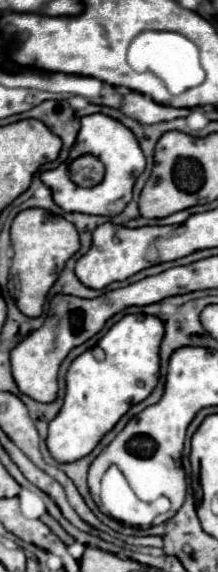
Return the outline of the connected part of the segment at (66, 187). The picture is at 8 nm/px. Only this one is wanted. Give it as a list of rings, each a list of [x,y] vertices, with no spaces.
[[[103,113],[87,115],[81,119],[81,131],[69,153],[69,159],[77,159],[81,155],[93,155],[101,159],[101,163],[105,165],[105,177],[99,185],[91,189],[77,187],[67,177],[67,165],[59,165],[57,169],[43,171],[41,181],[51,189],[55,203],[67,213],[87,213],[87,215],[107,215],[107,217],[119,215],[125,209],[125,205],[131,201],[131,191],[137,177],[145,171],[145,155],[135,135],[121,121],[111,119]]]

